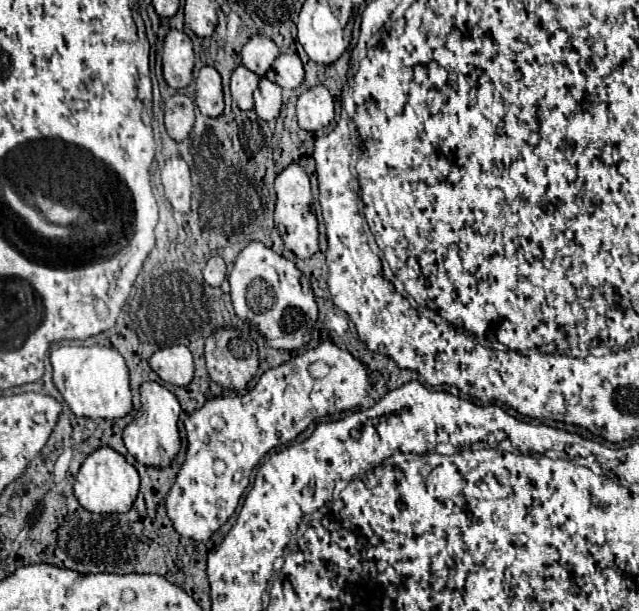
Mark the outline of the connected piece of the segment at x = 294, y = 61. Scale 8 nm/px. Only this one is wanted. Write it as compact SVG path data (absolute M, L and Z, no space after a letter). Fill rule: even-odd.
M282 53L264 77L280 85L282 89L296 89L304 81L302 61L296 53Z

